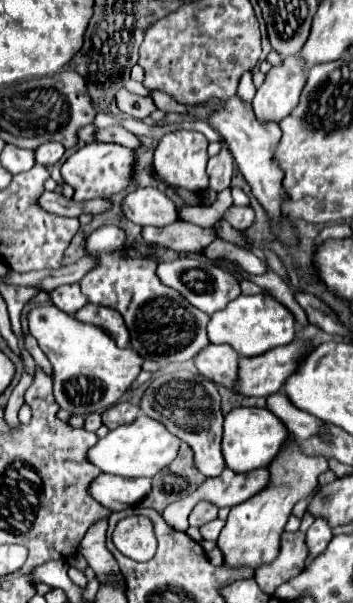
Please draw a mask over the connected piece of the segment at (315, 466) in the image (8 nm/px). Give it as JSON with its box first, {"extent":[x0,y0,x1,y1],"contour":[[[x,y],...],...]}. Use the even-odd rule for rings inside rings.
{"extent":[216,440,328,570],"contour":[[[290,440],[290,444],[282,450],[282,454],[276,456],[268,470],[272,476],[270,486],[258,496],[242,502],[242,506],[234,506],[218,536],[216,544],[224,554],[224,564],[230,568],[248,566],[256,570],[264,564],[270,564],[278,556],[280,534],[284,532],[288,516],[292,514],[292,506],[310,496],[310,492],[318,486],[318,476],[328,470],[328,462],[322,456],[304,456],[298,444]]]}

